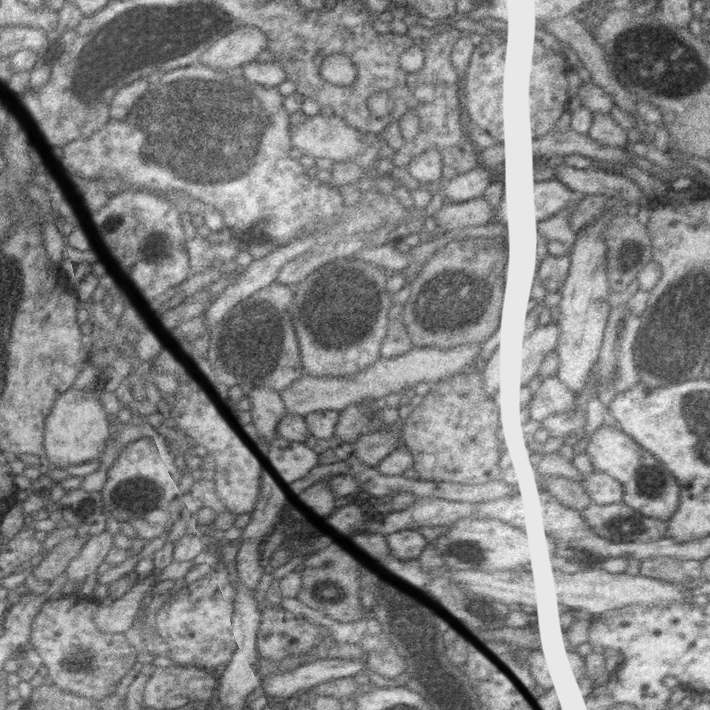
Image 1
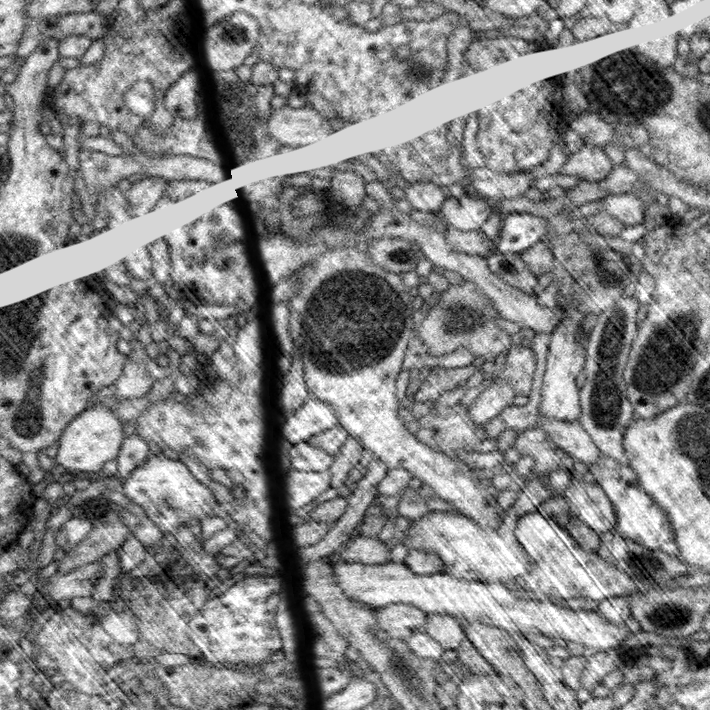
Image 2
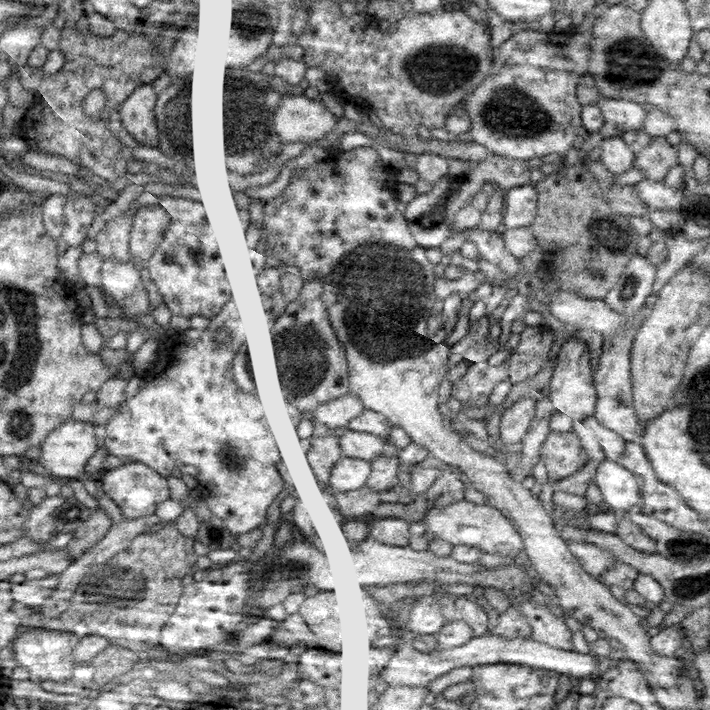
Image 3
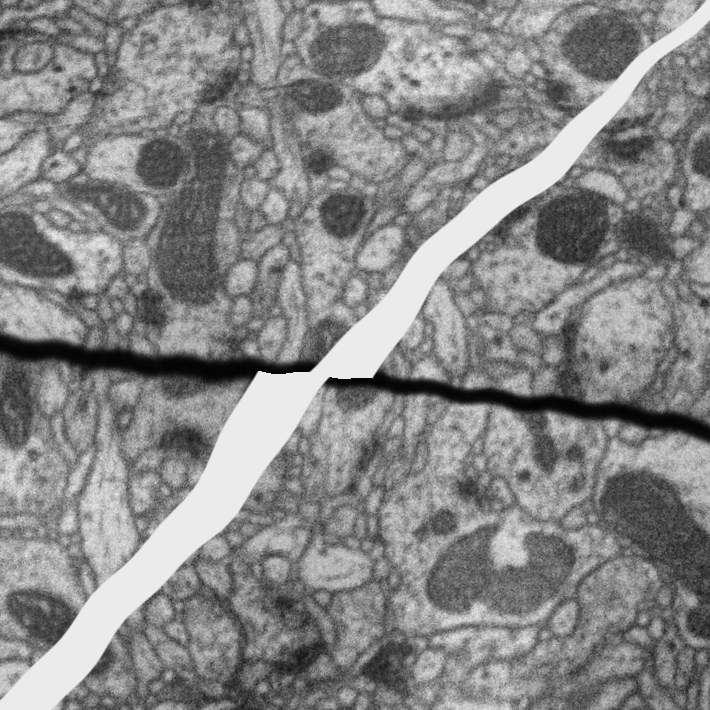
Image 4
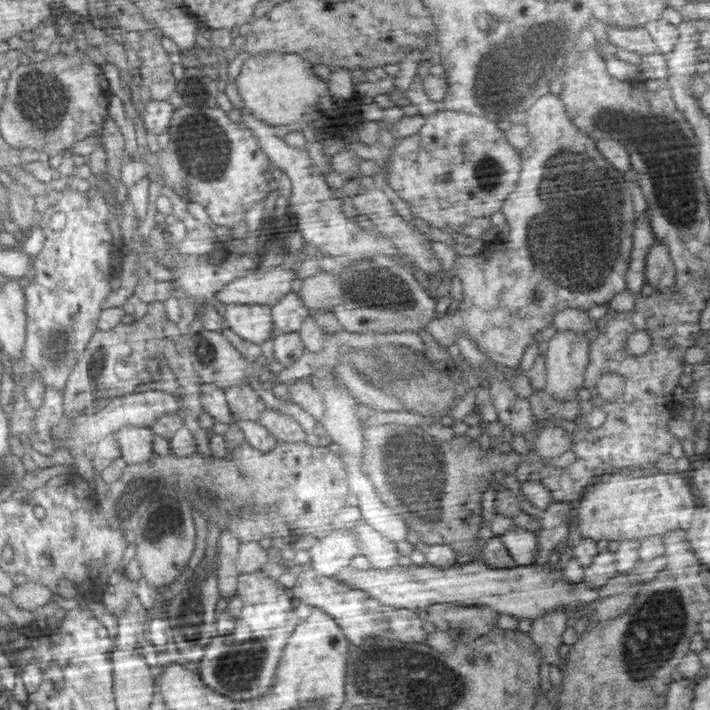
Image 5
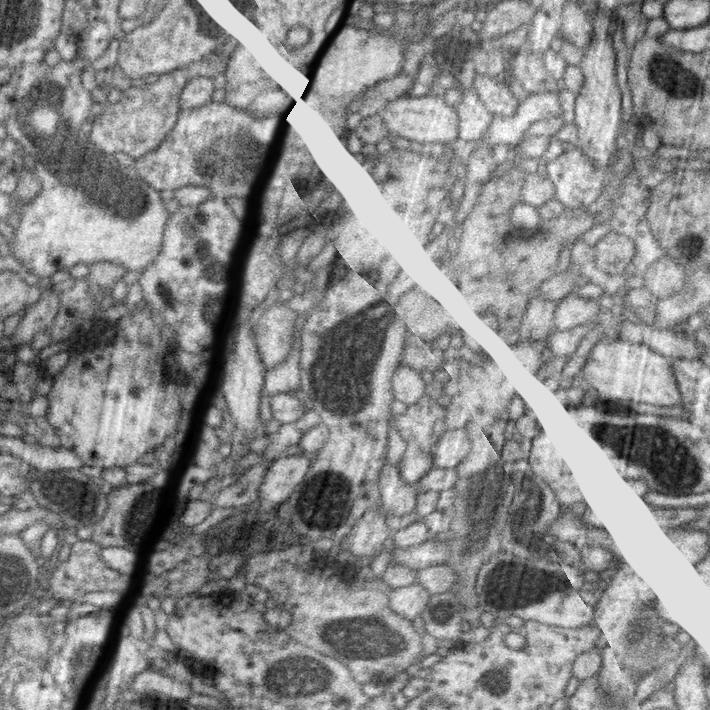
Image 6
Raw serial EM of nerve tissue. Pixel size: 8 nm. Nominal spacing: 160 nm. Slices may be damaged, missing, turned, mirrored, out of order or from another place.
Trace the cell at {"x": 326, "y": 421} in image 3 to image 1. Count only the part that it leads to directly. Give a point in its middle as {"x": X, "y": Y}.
{"x": 309, "y": 394}

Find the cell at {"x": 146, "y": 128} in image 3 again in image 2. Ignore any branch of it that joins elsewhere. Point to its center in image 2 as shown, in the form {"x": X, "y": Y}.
{"x": 181, "y": 98}

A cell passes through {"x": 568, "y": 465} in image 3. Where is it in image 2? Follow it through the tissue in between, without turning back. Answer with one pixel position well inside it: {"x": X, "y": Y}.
{"x": 533, "y": 443}

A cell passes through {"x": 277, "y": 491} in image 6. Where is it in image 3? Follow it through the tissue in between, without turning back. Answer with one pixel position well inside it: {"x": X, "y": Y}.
{"x": 348, "y": 474}

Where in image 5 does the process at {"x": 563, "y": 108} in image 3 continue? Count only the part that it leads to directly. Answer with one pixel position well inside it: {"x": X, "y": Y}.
{"x": 639, "y": 506}

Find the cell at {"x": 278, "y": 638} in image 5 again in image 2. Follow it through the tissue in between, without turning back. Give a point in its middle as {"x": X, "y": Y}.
{"x": 637, "y": 516}

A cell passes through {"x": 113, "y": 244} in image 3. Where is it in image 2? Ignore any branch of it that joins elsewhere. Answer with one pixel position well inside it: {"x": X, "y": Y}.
{"x": 142, "y": 197}

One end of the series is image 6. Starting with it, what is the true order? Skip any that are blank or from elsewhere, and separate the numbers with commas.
6, 4, 5, 1, 2, 3

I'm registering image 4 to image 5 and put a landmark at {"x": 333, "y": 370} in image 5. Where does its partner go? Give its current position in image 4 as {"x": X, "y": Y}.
{"x": 318, "y": 340}

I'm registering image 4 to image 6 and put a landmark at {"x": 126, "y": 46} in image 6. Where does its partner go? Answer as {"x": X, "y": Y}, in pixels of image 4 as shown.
{"x": 633, "y": 668}

